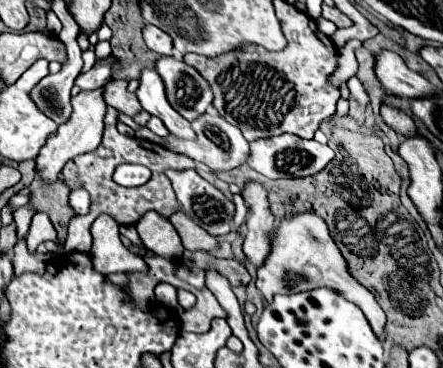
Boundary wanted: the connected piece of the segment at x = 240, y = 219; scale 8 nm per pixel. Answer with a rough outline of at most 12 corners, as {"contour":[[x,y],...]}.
{"contour":[[234,194],[236,232],[245,223],[248,208],[241,194]]}

